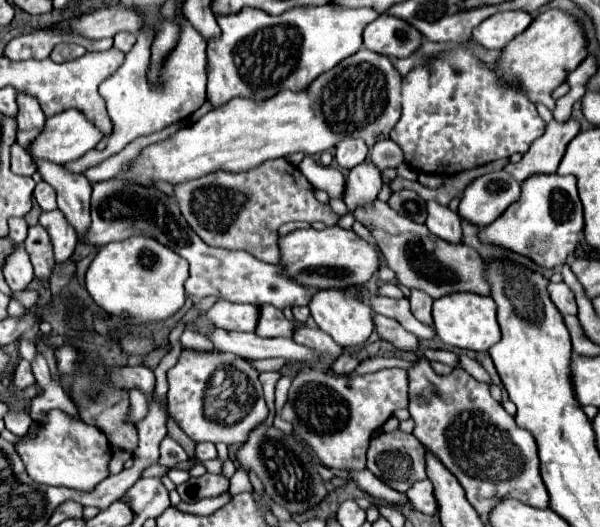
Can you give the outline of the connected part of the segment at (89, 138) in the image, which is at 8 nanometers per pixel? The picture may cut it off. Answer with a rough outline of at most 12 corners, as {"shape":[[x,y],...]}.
{"shape":[[70,108],[46,120],[32,156],[66,164],[102,138]]}

